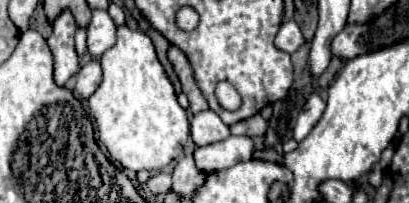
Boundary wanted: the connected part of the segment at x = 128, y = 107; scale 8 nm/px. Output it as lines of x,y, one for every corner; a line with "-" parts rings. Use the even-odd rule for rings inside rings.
126,24
118,26
118,42
100,56
100,64
104,70
104,78
96,92
88,98
92,116
98,124
98,142
106,146
110,160
118,162
124,170
140,172
140,170
162,170
176,156
182,154
184,142
190,136
188,112
178,104
172,82
168,80
152,40
142,30
132,30

